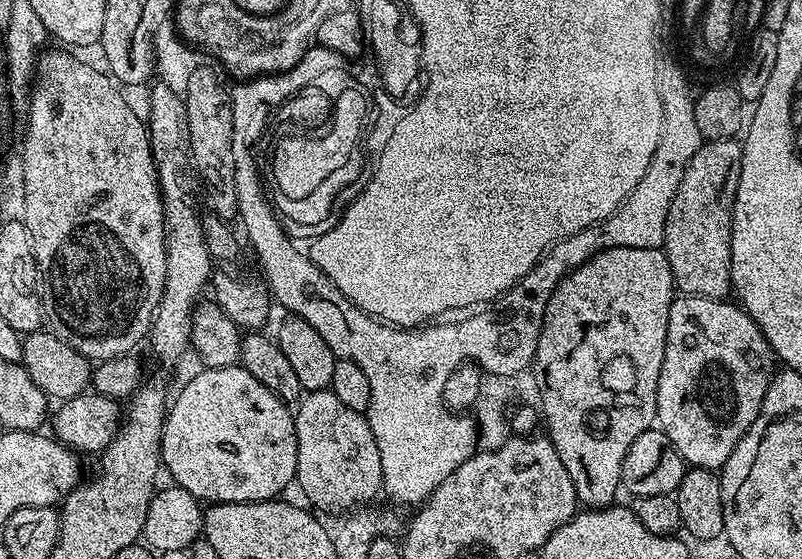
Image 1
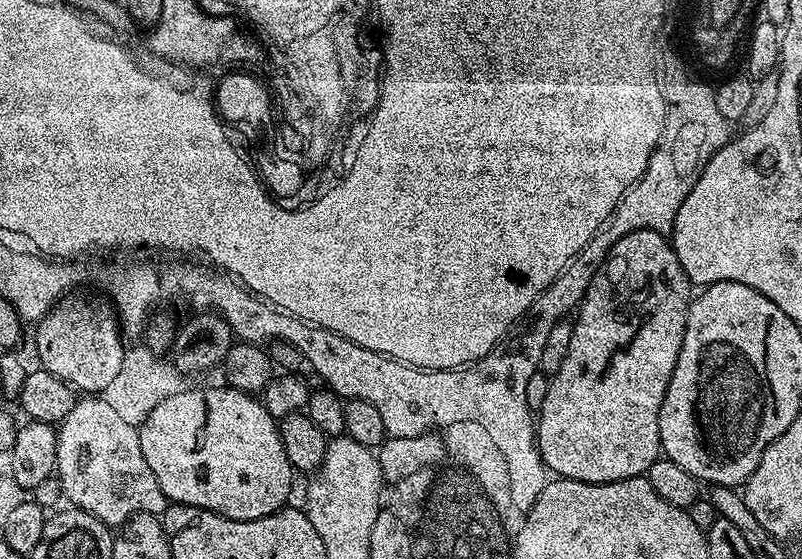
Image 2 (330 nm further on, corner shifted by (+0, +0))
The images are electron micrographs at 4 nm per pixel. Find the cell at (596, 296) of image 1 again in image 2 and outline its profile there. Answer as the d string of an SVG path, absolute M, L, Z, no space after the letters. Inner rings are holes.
M634 230L626 234L626 238L618 238L610 250L610 254L600 264L600 269L594 274L586 294L580 300L580 306L574 313L574 323L570 334L569 352L565 361L555 375L548 381L545 401L538 409L536 420L536 444L540 449L540 456L549 473L565 480L577 480L587 484L605 484L615 480L625 480L631 476L642 476L654 461L661 459L660 447L660 407L668 389L670 378L674 374L674 366L678 362L678 354L682 350L684 327L688 317L688 306L694 296L694 288L687 274L678 262L678 254L672 249L672 241L663 232Z

